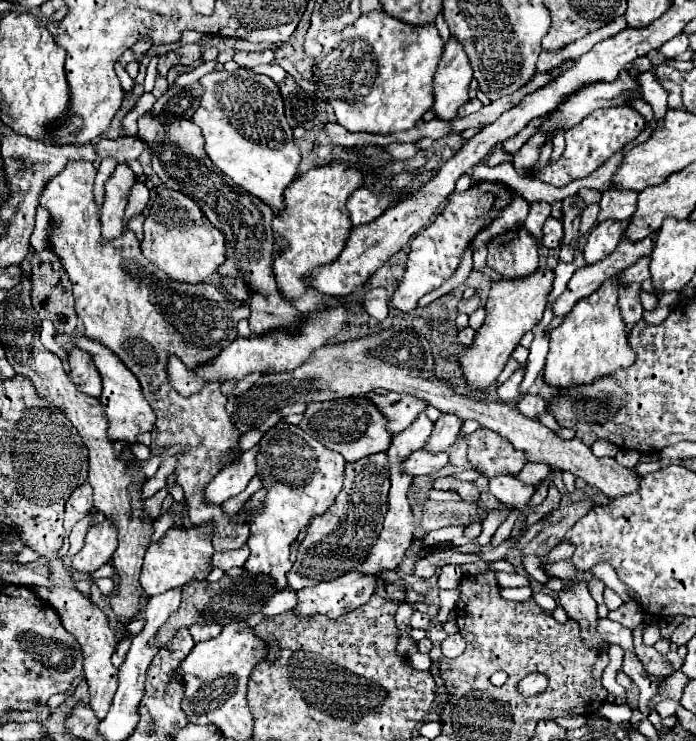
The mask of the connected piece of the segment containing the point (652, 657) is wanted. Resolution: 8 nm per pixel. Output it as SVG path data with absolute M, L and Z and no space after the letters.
M644 620L636 630L634 630L634 648L636 648L636 656L644 662L644 666L647 670L652 669L658 672L648 672L655 676L669 675L675 670L672 668L670 662L666 659L666 656L658 654L654 648L646 646L642 642L642 630L648 626L648 622Z

